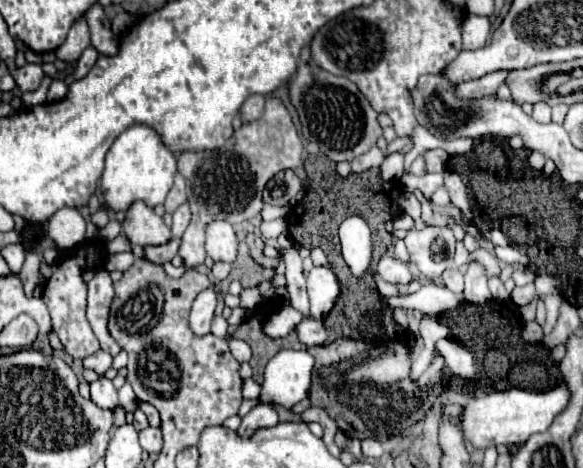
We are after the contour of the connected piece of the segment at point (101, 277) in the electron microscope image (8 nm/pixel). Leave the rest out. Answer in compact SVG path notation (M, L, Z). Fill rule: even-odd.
M98 270L96 276L88 282L88 322L102 346L102 350L110 352L116 356L120 352L120 346L116 340L112 340L108 332L108 316L110 316L110 306L114 300L114 288L112 288L112 278L108 270Z

